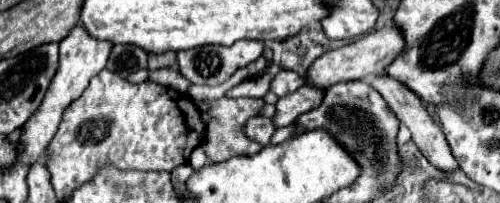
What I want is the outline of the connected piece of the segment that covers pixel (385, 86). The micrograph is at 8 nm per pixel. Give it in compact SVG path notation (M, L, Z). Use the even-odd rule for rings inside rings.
M378 76L378 78L374 78L372 86L384 96L384 100L386 100L388 106L392 108L392 112L398 116L398 120L404 122L404 124L410 128L412 140L416 142L418 150L430 160L430 164L434 164L436 168L440 168L440 170L444 170L444 172L454 172L454 170L458 170L458 164L456 164L456 160L454 160L454 156L452 156L452 152L450 152L450 148L448 148L448 142L444 140L444 132L442 132L440 124L428 114L424 102L422 102L414 92L410 92L406 86L402 86L400 82L396 82L396 80L388 78L388 76Z

